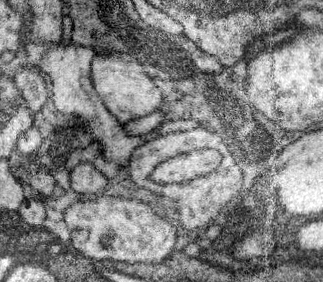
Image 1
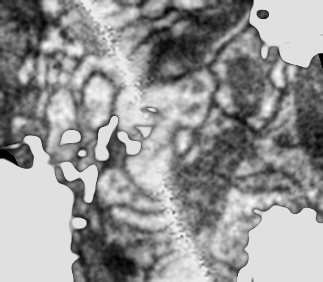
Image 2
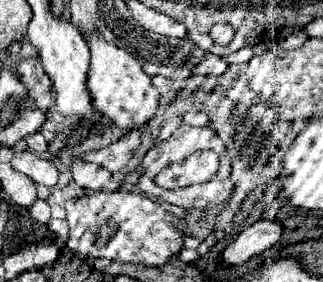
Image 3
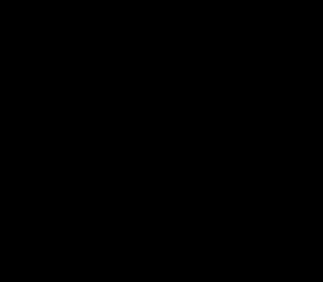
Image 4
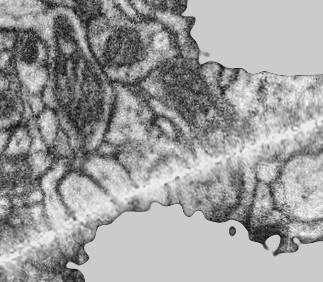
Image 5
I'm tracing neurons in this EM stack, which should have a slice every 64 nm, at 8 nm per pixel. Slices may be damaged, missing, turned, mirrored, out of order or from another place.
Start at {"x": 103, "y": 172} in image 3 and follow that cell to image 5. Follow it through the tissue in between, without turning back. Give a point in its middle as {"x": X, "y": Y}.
{"x": 82, "y": 196}

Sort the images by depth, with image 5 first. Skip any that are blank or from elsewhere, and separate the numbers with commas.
5, 2, 1, 3

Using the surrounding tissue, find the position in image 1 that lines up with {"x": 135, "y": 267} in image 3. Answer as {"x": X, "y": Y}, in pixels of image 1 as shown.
{"x": 140, "y": 270}

